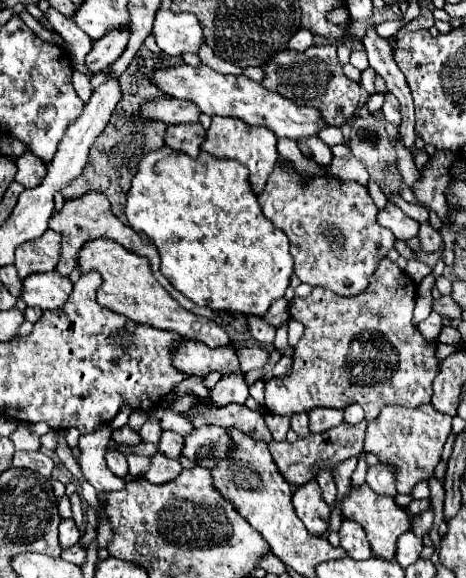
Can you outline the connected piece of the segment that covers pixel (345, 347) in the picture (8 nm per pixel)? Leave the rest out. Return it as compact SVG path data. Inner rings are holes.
M387 257L379 263L371 285L359 297L335 297L329 289L315 287L307 297L295 297L289 305L291 319L305 325L305 333L293 347L293 367L283 377L271 377L265 381L265 407L275 415L307 413L313 407L343 409L349 403L359 403L365 411L365 419L373 421L387 405L419 407L431 401L431 383L439 371L435 359L435 345L425 341L419 329L411 323L415 307L417 285Z

